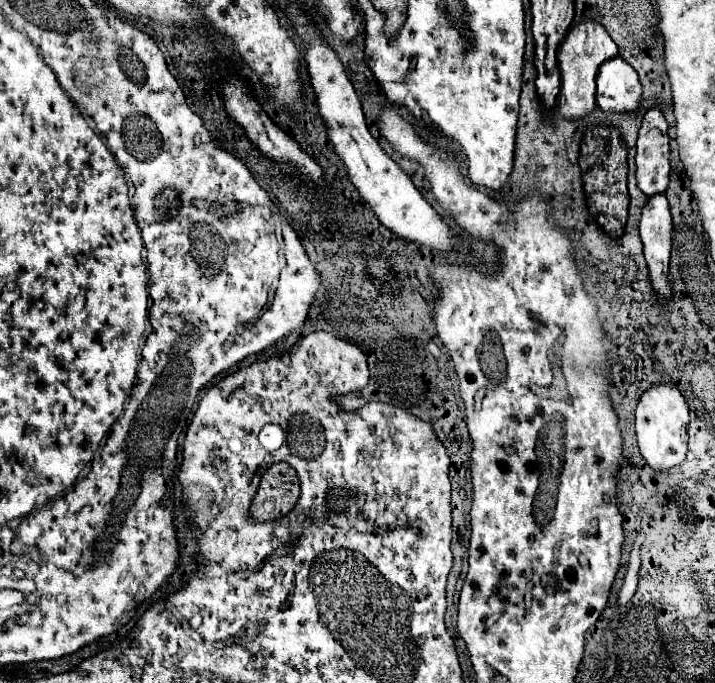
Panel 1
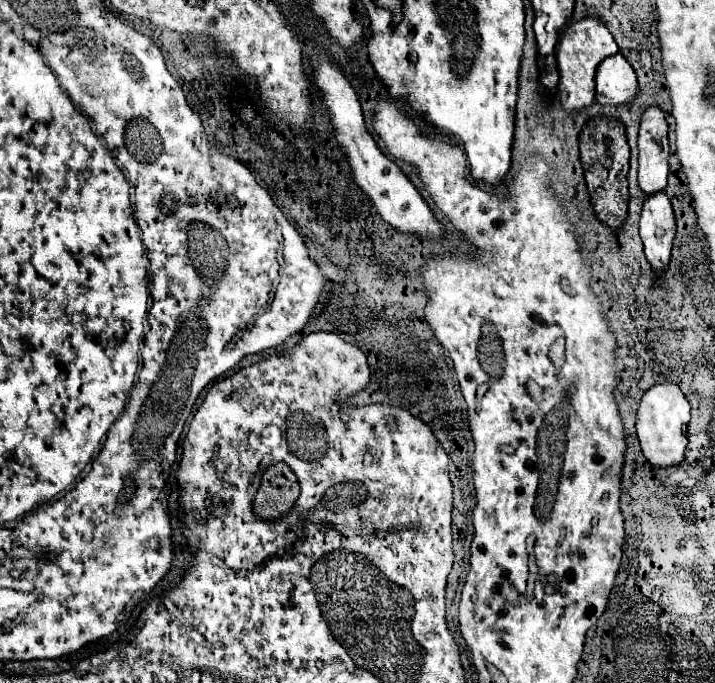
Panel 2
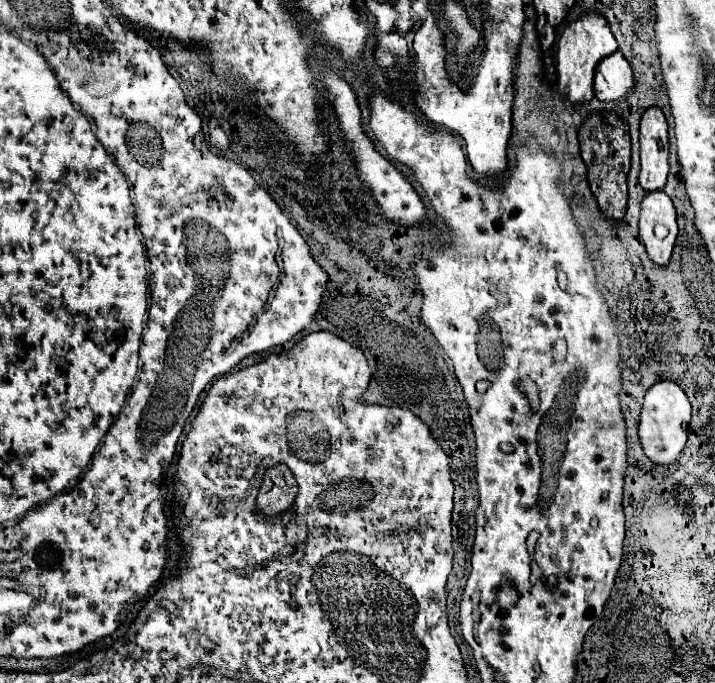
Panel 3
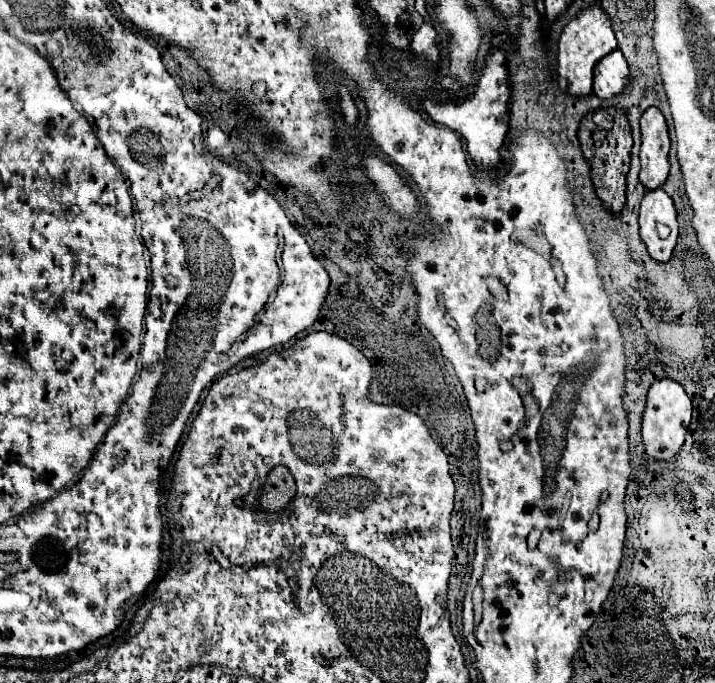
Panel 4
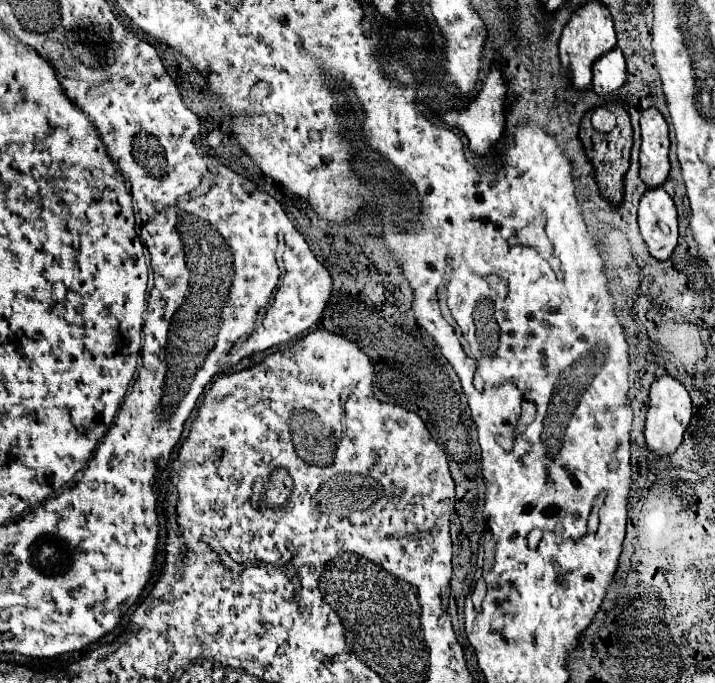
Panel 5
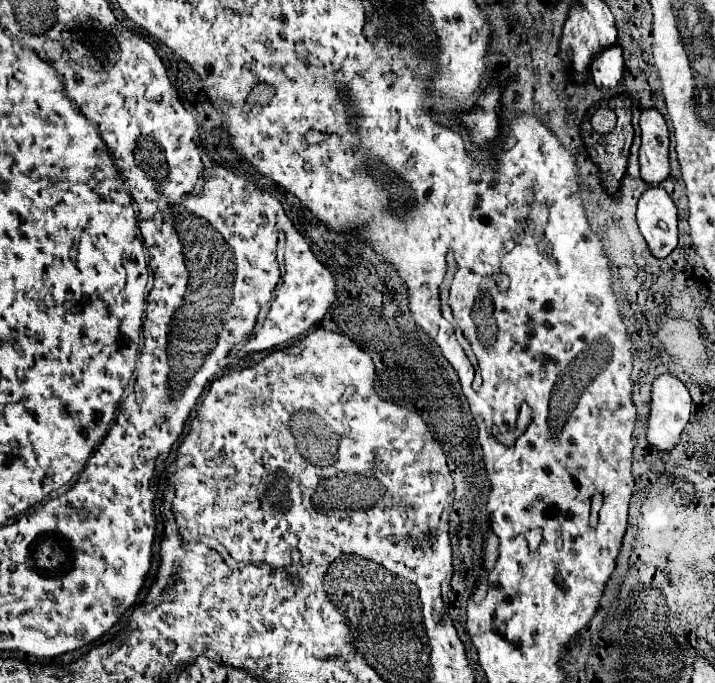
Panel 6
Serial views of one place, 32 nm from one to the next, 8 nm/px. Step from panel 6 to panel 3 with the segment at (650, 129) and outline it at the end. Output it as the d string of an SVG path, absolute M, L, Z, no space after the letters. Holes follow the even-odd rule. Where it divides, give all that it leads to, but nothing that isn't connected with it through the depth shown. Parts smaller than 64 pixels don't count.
M652 106L640 120L640 184L646 192L662 190L668 176L668 124L660 108Z

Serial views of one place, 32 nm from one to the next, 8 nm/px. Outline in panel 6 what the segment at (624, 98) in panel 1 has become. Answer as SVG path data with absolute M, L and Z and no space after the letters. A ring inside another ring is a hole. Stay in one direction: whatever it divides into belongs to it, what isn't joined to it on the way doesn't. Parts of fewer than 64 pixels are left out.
M612 44L612 48L606 48L604 52L592 58L590 74L598 88L610 88L620 84L622 72L624 72L624 58L622 48L618 44Z

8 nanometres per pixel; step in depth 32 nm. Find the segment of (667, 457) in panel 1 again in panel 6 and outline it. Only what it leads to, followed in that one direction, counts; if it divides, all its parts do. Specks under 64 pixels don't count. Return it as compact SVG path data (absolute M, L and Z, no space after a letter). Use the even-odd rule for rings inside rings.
M658 376L652 386L648 442L658 450L670 450L690 420L690 406L690 392L676 376Z

